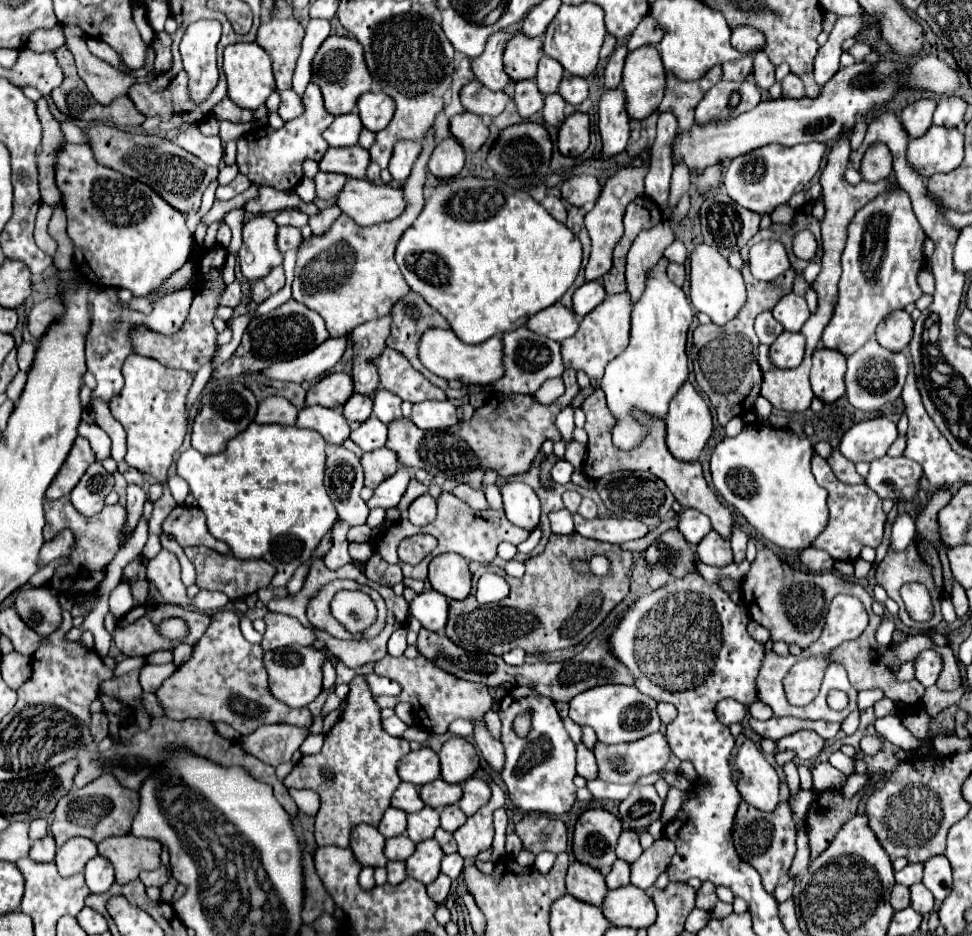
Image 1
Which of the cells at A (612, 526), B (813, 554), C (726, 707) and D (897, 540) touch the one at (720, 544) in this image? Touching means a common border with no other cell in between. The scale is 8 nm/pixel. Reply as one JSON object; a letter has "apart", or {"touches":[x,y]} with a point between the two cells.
{"A":"apart","B":"apart","C":"apart","D":"apart"}

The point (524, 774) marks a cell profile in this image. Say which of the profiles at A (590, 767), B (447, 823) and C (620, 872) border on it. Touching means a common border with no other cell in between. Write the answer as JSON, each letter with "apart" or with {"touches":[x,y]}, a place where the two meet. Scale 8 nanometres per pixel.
{"A":{"touches":[576,758]},"B":"apart","C":"apart"}

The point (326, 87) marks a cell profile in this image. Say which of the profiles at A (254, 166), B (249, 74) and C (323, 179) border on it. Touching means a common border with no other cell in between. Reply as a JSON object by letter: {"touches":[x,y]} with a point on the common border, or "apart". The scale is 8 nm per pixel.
{"A":{"touches":[322,98]},"B":"apart","C":"apart"}

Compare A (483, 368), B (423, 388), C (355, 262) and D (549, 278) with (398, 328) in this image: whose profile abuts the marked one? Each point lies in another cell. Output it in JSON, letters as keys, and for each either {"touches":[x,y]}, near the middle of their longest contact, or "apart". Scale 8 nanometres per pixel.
{"A":{"touches":[421,336]},"B":{"touches":[403,355]},"C":{"touches":[398,299]},"D":{"touches":[432,307]}}

